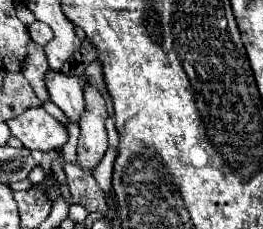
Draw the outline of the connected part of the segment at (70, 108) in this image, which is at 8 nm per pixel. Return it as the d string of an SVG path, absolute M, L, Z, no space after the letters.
M47 70L45 72L45 86L49 90L49 98L65 112L67 118L71 120L79 120L85 102L83 102L83 86L87 84L87 80L77 78L77 76L69 76L63 72L55 72L55 70Z

